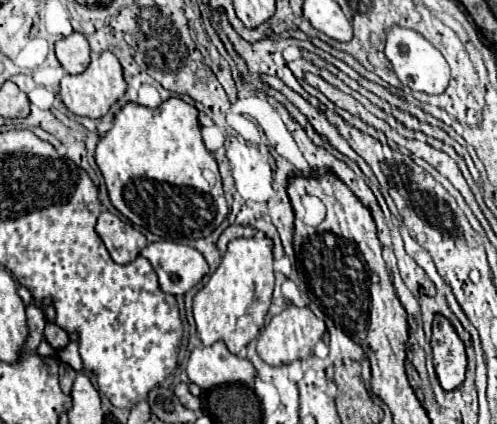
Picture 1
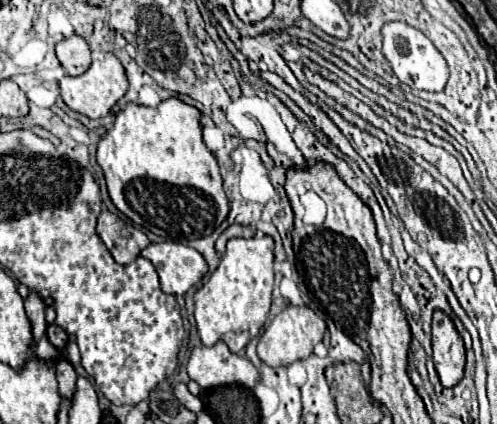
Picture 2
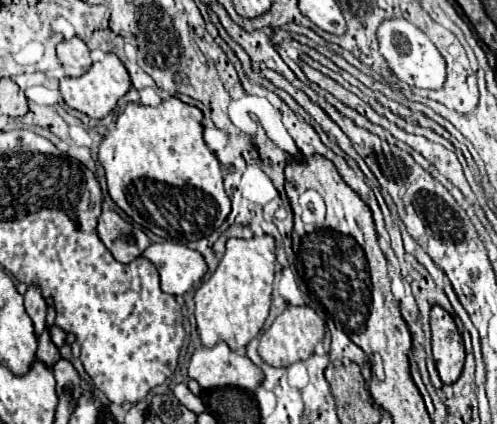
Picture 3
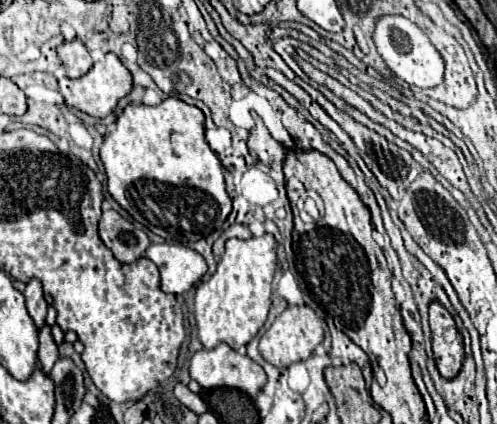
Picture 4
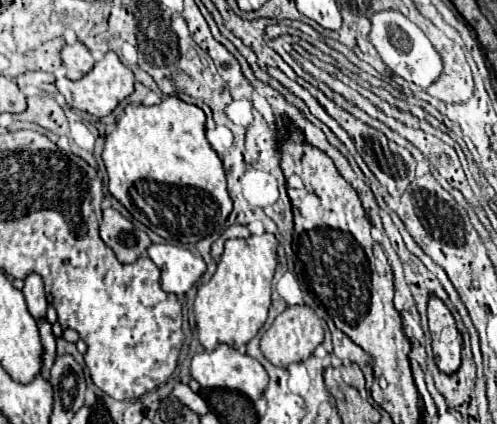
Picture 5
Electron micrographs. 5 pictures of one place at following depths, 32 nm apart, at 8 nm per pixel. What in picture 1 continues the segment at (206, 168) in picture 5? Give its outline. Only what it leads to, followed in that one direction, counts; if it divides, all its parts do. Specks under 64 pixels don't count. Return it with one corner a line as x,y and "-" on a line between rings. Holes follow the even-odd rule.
168,98
156,110
128,102
114,116
110,132
100,138
94,160
106,180
112,206
132,224
142,226
164,240
182,242
186,238
210,236
228,214
216,160
206,150
200,136
198,110
180,98

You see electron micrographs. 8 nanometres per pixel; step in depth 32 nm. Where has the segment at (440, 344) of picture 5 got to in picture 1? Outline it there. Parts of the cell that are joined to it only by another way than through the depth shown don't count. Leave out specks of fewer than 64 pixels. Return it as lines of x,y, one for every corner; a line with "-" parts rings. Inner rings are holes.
444,316
434,318
432,326
432,350
434,350
434,364
436,376
440,386
446,392
452,392
462,386
466,378
466,352
464,342
458,338
456,330

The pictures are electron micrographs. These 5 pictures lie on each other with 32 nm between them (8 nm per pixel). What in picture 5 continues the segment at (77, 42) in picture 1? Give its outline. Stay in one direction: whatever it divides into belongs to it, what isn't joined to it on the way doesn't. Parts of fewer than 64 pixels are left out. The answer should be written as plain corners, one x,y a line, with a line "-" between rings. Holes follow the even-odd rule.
74,42
74,44
66,44
62,50
60,50
60,56
62,56
62,62
68,70
68,78
70,80
78,80
82,78
92,66
94,66
94,58
90,56
88,48
82,44
82,42

